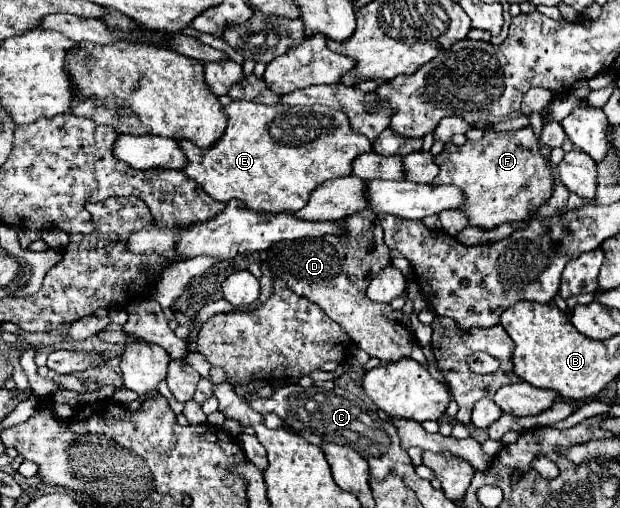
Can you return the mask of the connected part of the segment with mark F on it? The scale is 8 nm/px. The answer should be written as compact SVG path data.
M532 127L518 131L484 131L482 141L466 141L462 147L452 143L436 157L440 173L434 183L452 183L466 195L462 211L468 213L472 227L494 229L500 223L526 221L552 197L552 175L548 161L540 155Z

